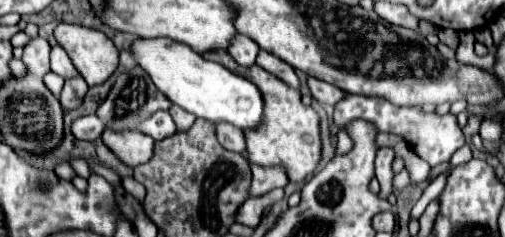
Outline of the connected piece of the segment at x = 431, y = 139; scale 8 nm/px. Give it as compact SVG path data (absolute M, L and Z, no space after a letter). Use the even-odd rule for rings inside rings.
M347 94L345 100L341 100L335 106L335 122L343 128L349 120L353 118L365 118L377 126L379 132L391 132L391 134L401 134L407 144L413 148L413 152L423 158L431 168L445 164L451 160L455 150L459 150L465 144L463 132L457 126L457 118L447 114L447 116L435 116L435 114L421 114L417 106L407 108L407 106L393 106L391 102L383 98L367 98L367 96L357 96L357 94Z

